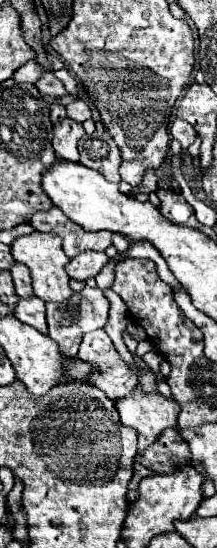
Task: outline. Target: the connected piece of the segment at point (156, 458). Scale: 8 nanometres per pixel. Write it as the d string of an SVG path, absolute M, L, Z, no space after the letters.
M169 429L161 433L161 439L147 447L147 451L137 453L137 463L153 469L153 471L169 471L175 463L189 463L189 447L177 433L177 429Z

